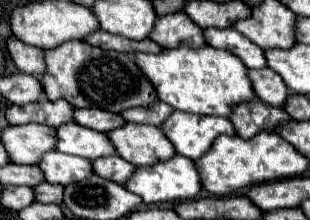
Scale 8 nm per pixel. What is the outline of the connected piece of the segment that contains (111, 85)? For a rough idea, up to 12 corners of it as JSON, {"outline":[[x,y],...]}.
{"outline":[[105,30],[45,50],[49,100],[121,112],[157,102],[131,52]]}

